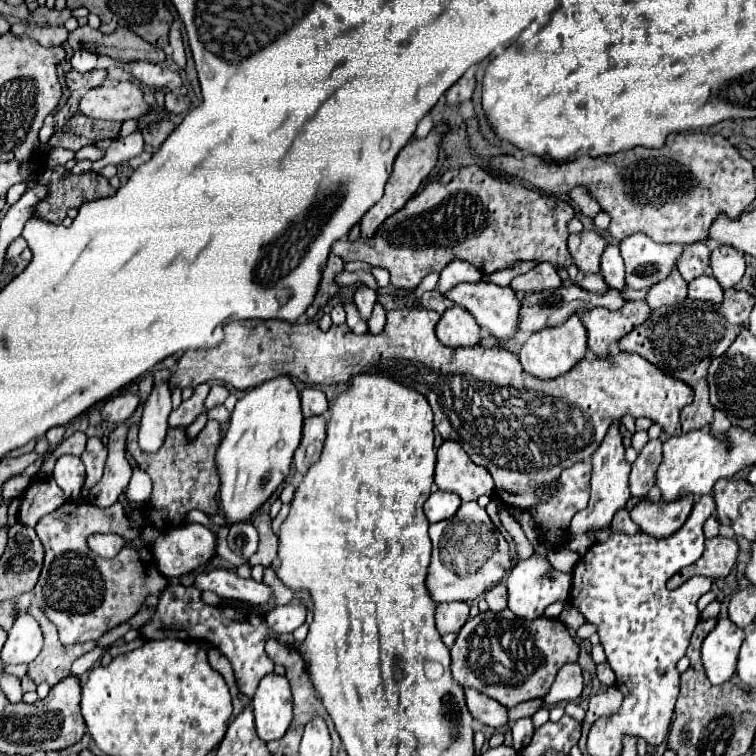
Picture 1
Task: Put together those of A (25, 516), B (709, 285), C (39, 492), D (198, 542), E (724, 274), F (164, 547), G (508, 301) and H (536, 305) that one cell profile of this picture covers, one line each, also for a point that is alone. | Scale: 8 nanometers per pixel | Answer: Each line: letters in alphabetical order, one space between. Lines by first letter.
A C
B
D F
E
G
H

